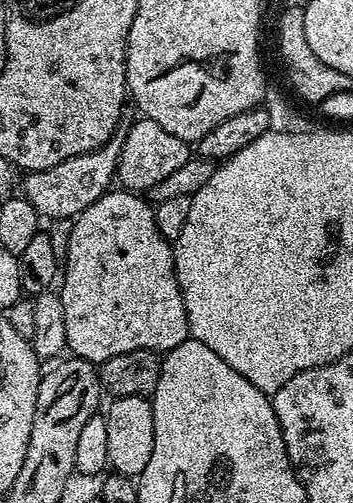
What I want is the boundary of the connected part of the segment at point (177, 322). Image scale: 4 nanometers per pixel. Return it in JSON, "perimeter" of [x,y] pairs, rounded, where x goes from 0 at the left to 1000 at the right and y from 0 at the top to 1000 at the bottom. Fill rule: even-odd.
{"perimeter":[[[314,380],[207,433],[201,447],[210,449],[187,503],[181,495],[170,588],[181,602],[187,682],[207,708],[286,722],[317,714],[317,706],[351,706],[351,698],[425,694],[467,706],[533,676],[538,652],[493,537],[493,497],[484,481],[453,467],[436,408],[411,390],[380,380]]]}

